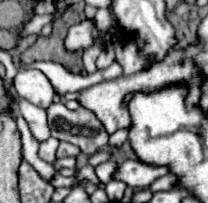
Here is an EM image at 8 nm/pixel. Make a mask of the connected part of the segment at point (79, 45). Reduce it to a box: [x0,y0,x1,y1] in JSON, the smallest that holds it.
[66,20,94,52]

